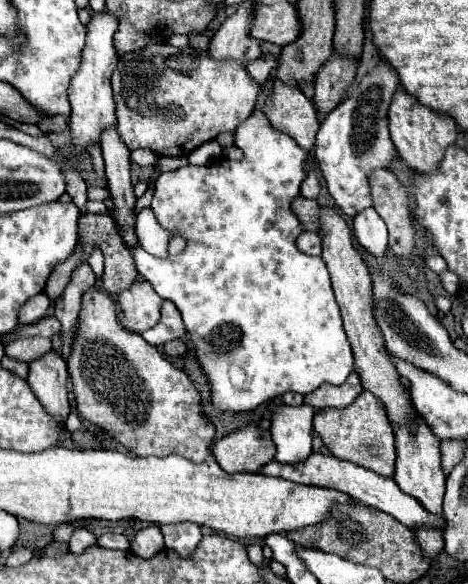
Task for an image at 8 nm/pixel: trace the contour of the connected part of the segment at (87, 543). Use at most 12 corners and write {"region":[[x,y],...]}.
{"region":[[80,527],[70,539],[70,553],[84,553],[96,537]]}

